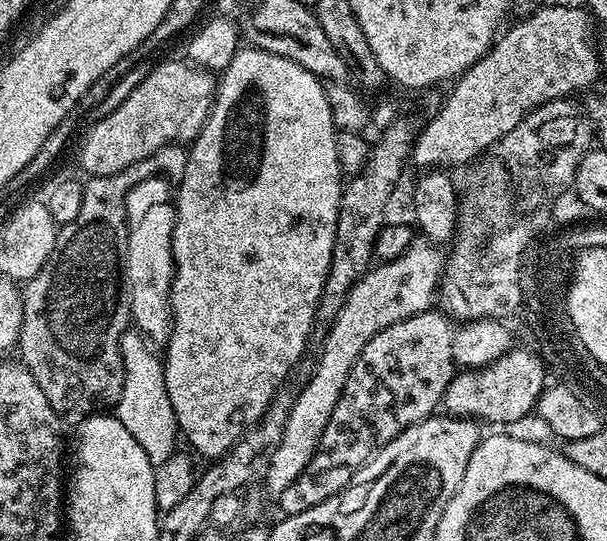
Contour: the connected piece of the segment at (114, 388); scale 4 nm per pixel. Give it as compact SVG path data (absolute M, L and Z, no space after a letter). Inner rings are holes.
M183 146L162 148L141 162L133 162L133 166L125 166L117 174L90 177L83 185L85 198L81 201L81 214L59 228L49 262L22 285L23 329L17 352L23 355L22 363L34 374L55 412L64 411L67 392L77 395L79 390L75 385L83 386L86 382L83 392L91 410L106 409L103 408L106 404L113 406L121 398L122 371L103 371L111 355L118 353L123 333L131 324L131 307L123 282L127 195L135 184L145 182L150 176L165 174L168 181L179 181L185 174L187 154L188 149ZM82 368L84 377L79 376Z

